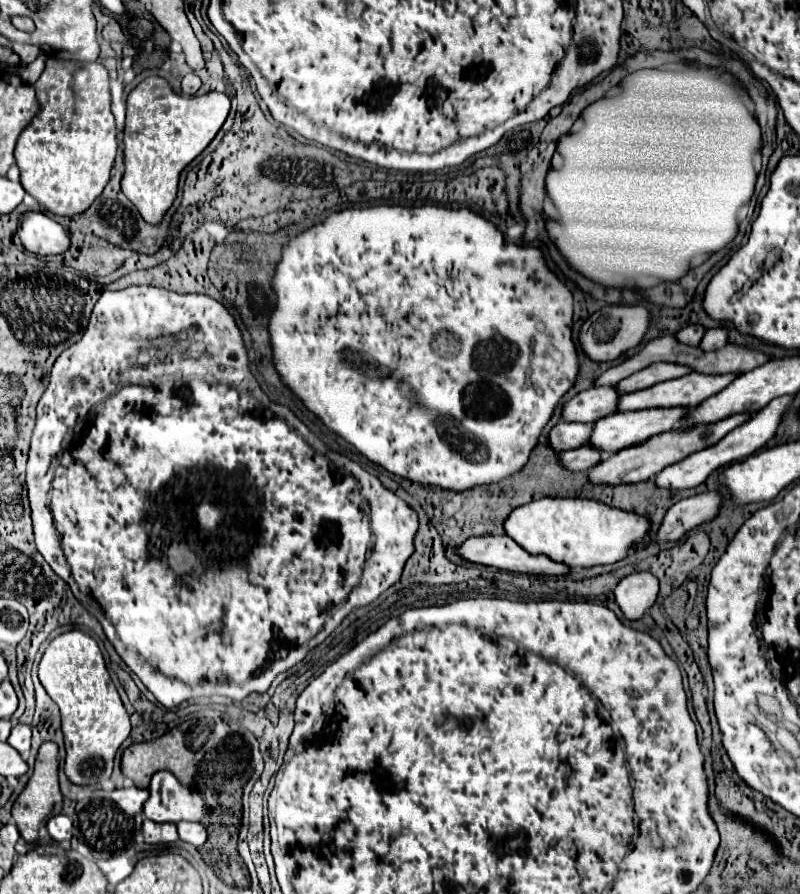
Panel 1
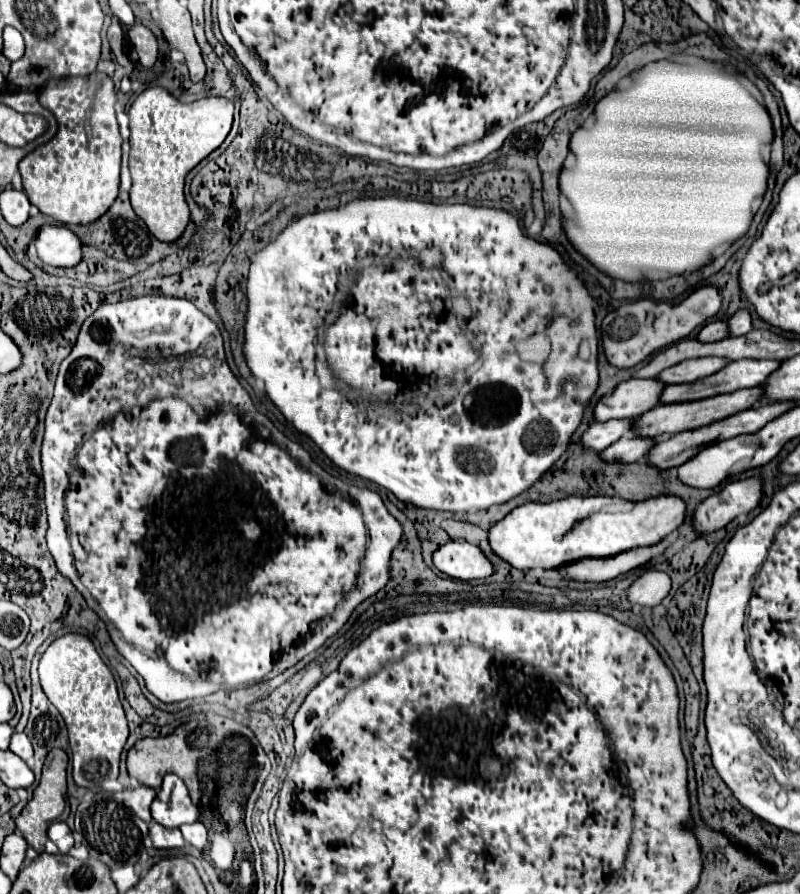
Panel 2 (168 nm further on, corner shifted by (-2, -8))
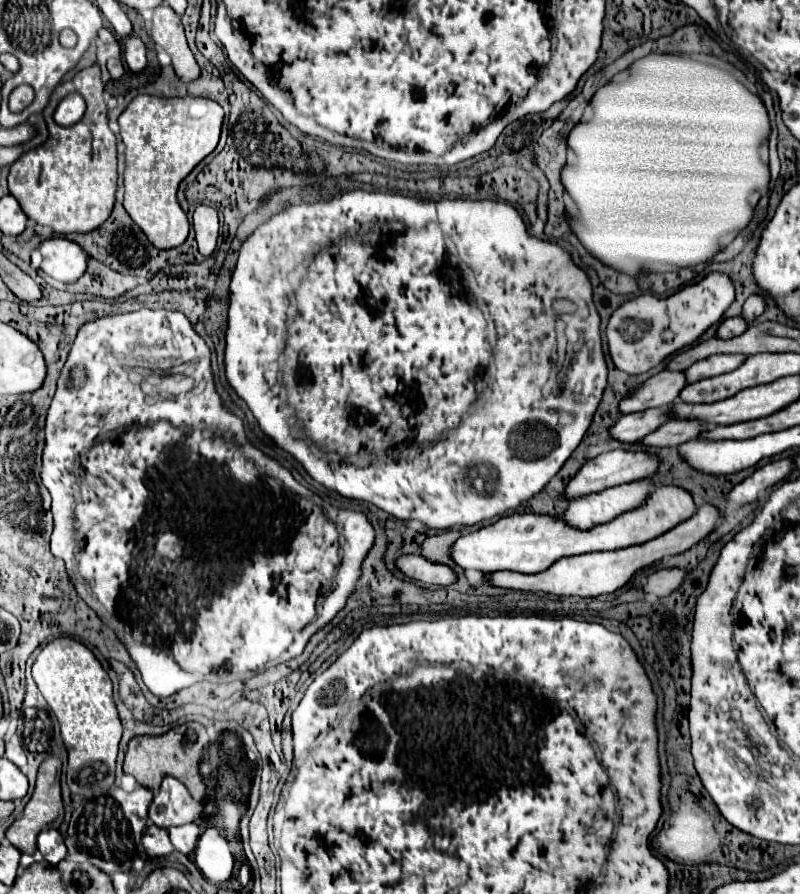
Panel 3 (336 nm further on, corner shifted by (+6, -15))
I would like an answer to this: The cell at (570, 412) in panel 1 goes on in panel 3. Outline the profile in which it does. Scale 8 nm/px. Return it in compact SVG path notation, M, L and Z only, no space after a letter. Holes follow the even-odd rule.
M662 370L650 376L646 382L642 382L634 392L626 394L618 404L618 412L630 414L648 408L664 408L674 400L678 400L678 394L684 386L686 386L684 372Z

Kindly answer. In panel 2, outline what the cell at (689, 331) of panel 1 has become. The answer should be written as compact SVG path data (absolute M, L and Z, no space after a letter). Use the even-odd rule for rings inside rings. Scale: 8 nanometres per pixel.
M714 321L702 327L702 331L698 333L700 341L720 341L728 337L728 323L726 321Z

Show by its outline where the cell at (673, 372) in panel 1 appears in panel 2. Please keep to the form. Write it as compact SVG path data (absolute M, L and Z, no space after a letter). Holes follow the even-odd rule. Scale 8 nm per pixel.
M700 357L700 359L686 359L670 369L664 369L656 379L664 381L666 385L674 383L692 383L704 377L710 377L712 373L720 371L726 365L726 359L722 357Z

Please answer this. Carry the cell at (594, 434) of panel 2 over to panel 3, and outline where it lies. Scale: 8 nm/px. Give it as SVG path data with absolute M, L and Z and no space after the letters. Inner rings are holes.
M652 408L644 412L624 414L610 428L610 438L622 444L632 444L644 438L646 434L654 432L666 420L670 420L670 416L666 416L666 408Z

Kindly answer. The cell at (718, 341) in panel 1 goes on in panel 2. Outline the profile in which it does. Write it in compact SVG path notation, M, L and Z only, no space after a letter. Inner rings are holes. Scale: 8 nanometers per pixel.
M738 309L728 321L730 335L746 335L752 329L752 313L748 309Z

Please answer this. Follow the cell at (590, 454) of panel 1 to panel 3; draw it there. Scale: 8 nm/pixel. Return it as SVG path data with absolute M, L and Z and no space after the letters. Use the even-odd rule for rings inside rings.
M668 420L658 430L644 436L640 444L648 448L676 448L696 438L702 428L706 428L706 424L694 424L694 420Z

